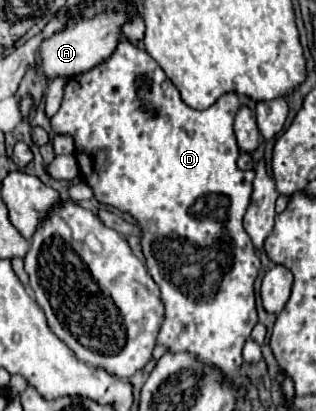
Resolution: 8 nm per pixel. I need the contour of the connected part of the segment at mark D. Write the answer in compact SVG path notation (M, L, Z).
M122 39L116 45L116 51L106 61L102 61L96 67L92 67L90 71L80 73L80 75L74 75L74 77L70 77L66 81L62 105L60 105L58 113L50 119L54 133L66 133L66 135L54 135L52 137L54 153L56 155L72 153L74 151L74 143L76 143L76 151L74 153L76 153L78 165L80 165L80 175L94 189L94 197L100 203L106 203L110 207L116 207L116 209L124 211L124 213L130 213L136 221L140 221L140 227L144 231L140 243L142 243L142 249L144 249L146 267L148 267L152 279L156 281L156 285L160 287L160 299L162 299L162 303L166 307L164 321L162 321L162 327L158 331L156 343L158 345L164 345L172 353L176 353L176 351L192 353L198 361L216 367L226 381L230 381L232 375L240 369L240 365L242 365L242 347L244 347L244 343L246 343L252 327L258 323L256 303L254 303L254 281L256 281L258 271L260 271L260 259L258 259L258 253L254 251L254 245L252 245L248 233L242 227L242 217L244 217L244 213L248 209L250 195L252 195L254 171L242 171L236 165L236 159L240 155L240 149L238 149L236 137L232 133L232 123L234 123L234 117L236 117L236 111L238 109L240 109L240 101L238 101L238 95L236 93L224 93L212 107L208 107L204 111L198 111L198 109L188 107L180 99L180 93L174 87L174 83L160 69L160 65L144 49L132 45L128 39Z

